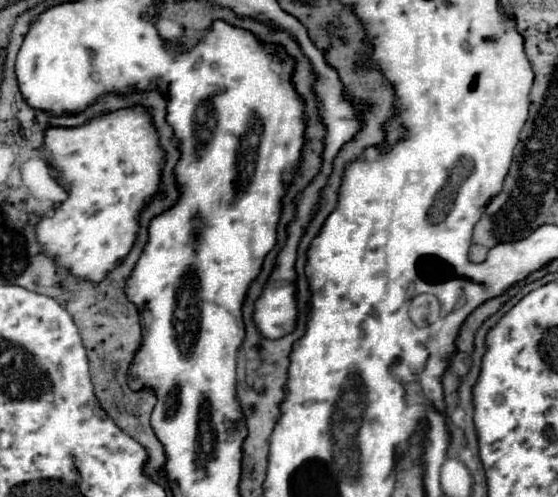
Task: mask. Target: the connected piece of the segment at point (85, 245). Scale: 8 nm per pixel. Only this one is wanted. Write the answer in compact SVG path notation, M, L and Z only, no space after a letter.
M142 107L120 109L114 113L106 113L88 121L82 127L46 131L46 151L62 167L62 179L70 185L68 199L58 207L54 217L42 219L38 223L38 241L58 263L66 263L74 275L82 275L82 279L102 279L106 275L106 267L110 263L118 263L126 251L130 251L130 243L134 243L134 231L138 231L138 213L144 203L156 195L160 169L164 165L164 153L158 145L158 133L150 121L148 111Z

